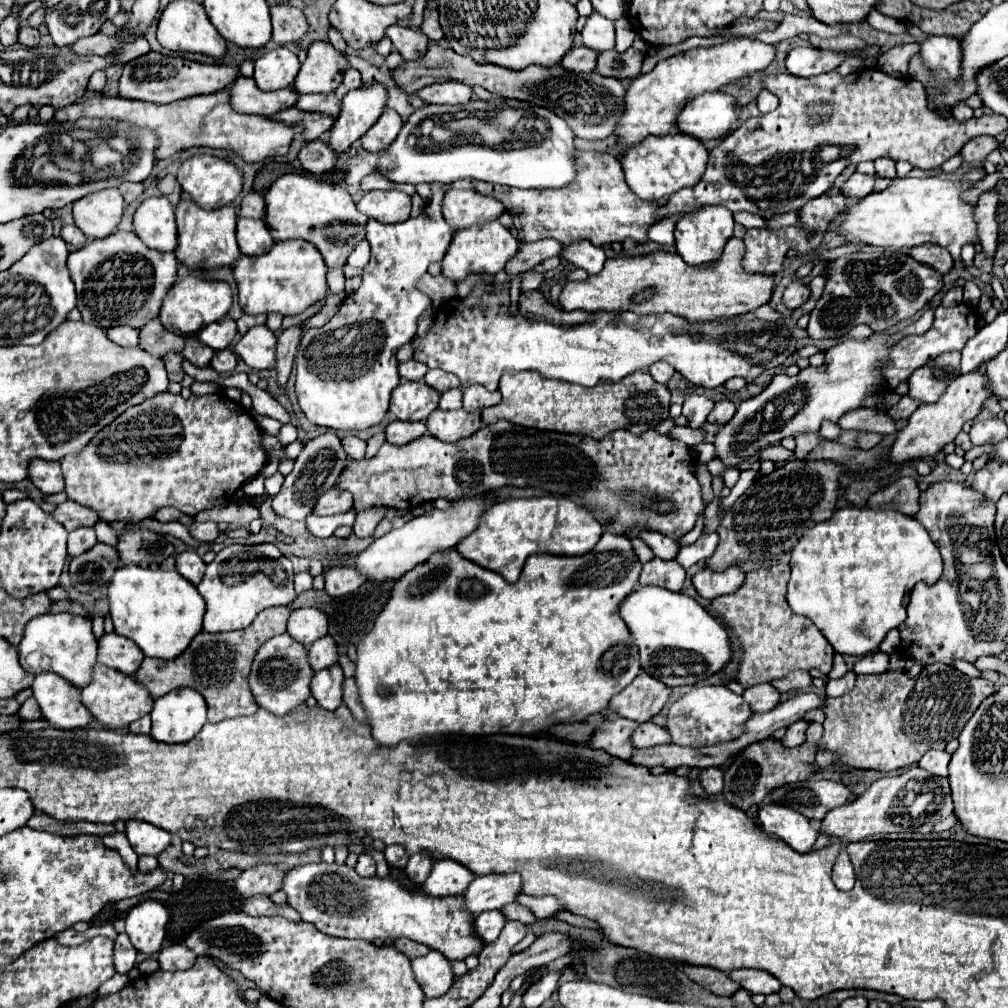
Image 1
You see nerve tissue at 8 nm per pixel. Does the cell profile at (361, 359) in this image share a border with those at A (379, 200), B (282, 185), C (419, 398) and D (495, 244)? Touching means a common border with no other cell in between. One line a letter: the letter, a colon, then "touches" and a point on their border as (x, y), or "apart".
A: touches (389, 223)
B: touches (365, 228)
C: touches (390, 395)
D: touches (449, 246)

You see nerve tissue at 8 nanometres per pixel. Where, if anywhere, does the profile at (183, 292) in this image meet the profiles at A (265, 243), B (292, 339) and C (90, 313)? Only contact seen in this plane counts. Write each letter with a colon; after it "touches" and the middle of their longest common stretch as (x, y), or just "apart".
A: apart
B: apart
C: touches (165, 295)

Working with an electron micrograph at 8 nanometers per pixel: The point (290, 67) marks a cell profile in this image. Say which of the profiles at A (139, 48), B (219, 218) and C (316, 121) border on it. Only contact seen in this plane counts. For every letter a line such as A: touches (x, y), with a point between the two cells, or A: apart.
A: apart
B: apart
C: apart

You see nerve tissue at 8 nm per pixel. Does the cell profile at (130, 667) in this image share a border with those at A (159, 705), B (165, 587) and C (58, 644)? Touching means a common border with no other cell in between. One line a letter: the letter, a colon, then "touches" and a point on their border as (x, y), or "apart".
A: apart
B: touches (131, 642)
C: touches (97, 651)

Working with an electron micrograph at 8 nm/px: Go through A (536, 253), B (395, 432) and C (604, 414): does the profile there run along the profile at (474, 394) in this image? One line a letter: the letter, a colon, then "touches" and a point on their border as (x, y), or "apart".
A: apart
B: apart
C: touches (497, 403)

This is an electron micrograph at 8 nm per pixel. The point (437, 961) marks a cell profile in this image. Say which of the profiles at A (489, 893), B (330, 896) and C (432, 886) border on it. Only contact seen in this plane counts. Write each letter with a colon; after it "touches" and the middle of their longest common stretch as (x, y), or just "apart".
A: apart
B: touches (441, 953)
C: apart

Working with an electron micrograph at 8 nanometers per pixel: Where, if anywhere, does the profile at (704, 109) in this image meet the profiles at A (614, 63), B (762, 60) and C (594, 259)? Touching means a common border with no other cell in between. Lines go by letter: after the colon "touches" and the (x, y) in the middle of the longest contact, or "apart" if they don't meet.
A: apart
B: touches (690, 102)
C: apart

